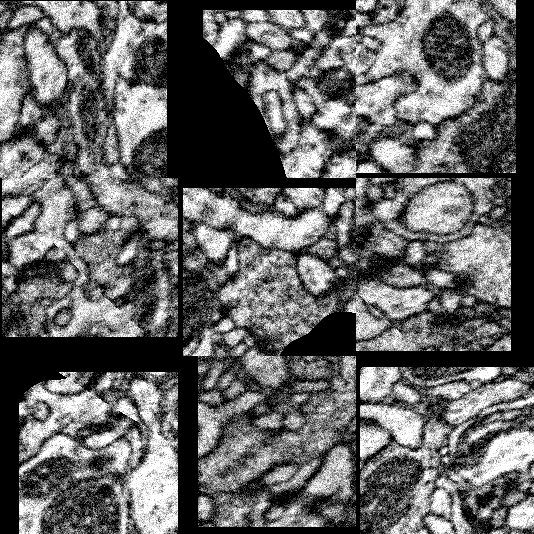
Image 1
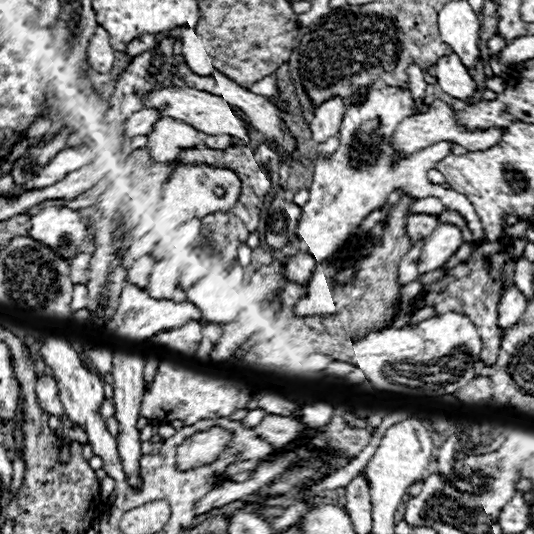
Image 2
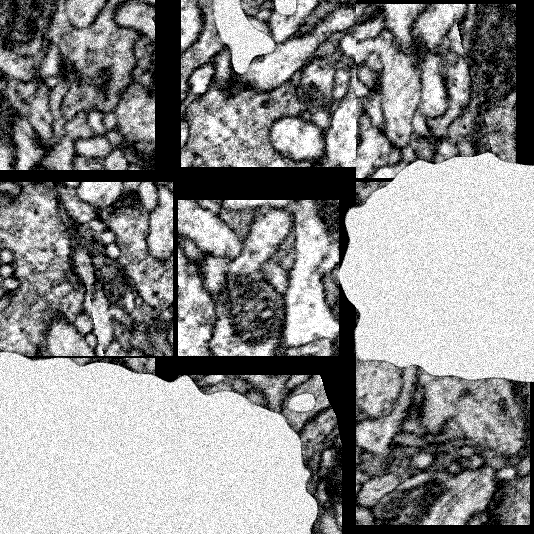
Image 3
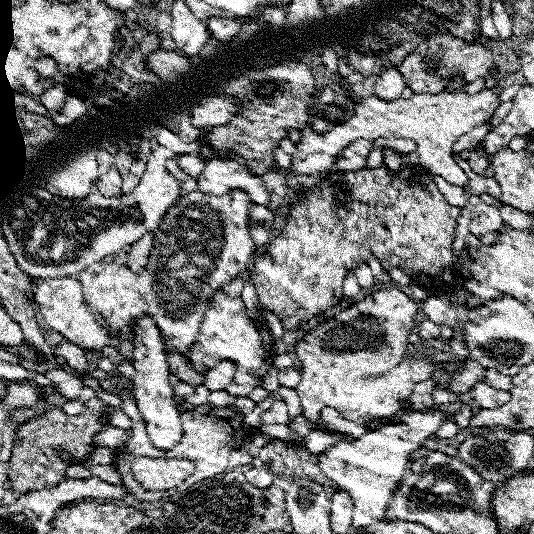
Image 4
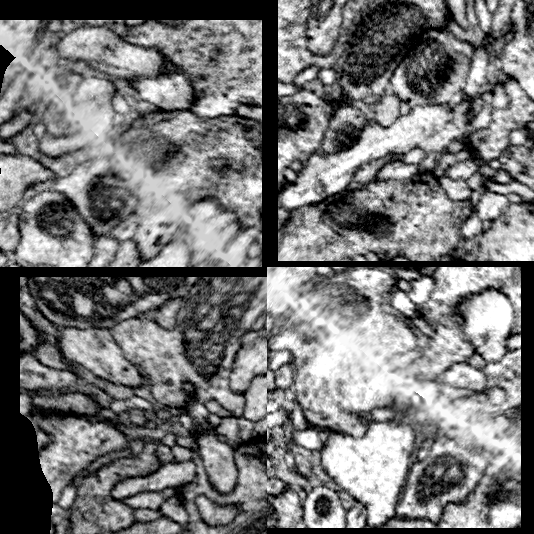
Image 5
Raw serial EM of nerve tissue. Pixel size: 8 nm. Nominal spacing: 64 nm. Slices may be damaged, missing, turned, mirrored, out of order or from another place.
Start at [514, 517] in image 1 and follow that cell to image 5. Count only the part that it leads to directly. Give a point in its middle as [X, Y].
[490, 206]

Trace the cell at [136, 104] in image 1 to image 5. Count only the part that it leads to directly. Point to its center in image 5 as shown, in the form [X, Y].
[53, 243]

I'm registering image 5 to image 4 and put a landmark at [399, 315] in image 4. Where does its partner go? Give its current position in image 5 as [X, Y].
[368, 287]

